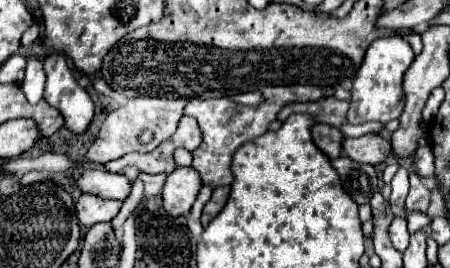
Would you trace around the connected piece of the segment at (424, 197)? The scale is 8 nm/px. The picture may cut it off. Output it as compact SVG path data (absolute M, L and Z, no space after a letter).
M409 172L409 182L411 182L411 188L409 188L409 194L405 200L405 210L407 212L411 212L411 210L427 212L429 198L431 198L429 188L423 184L423 180L415 172Z

